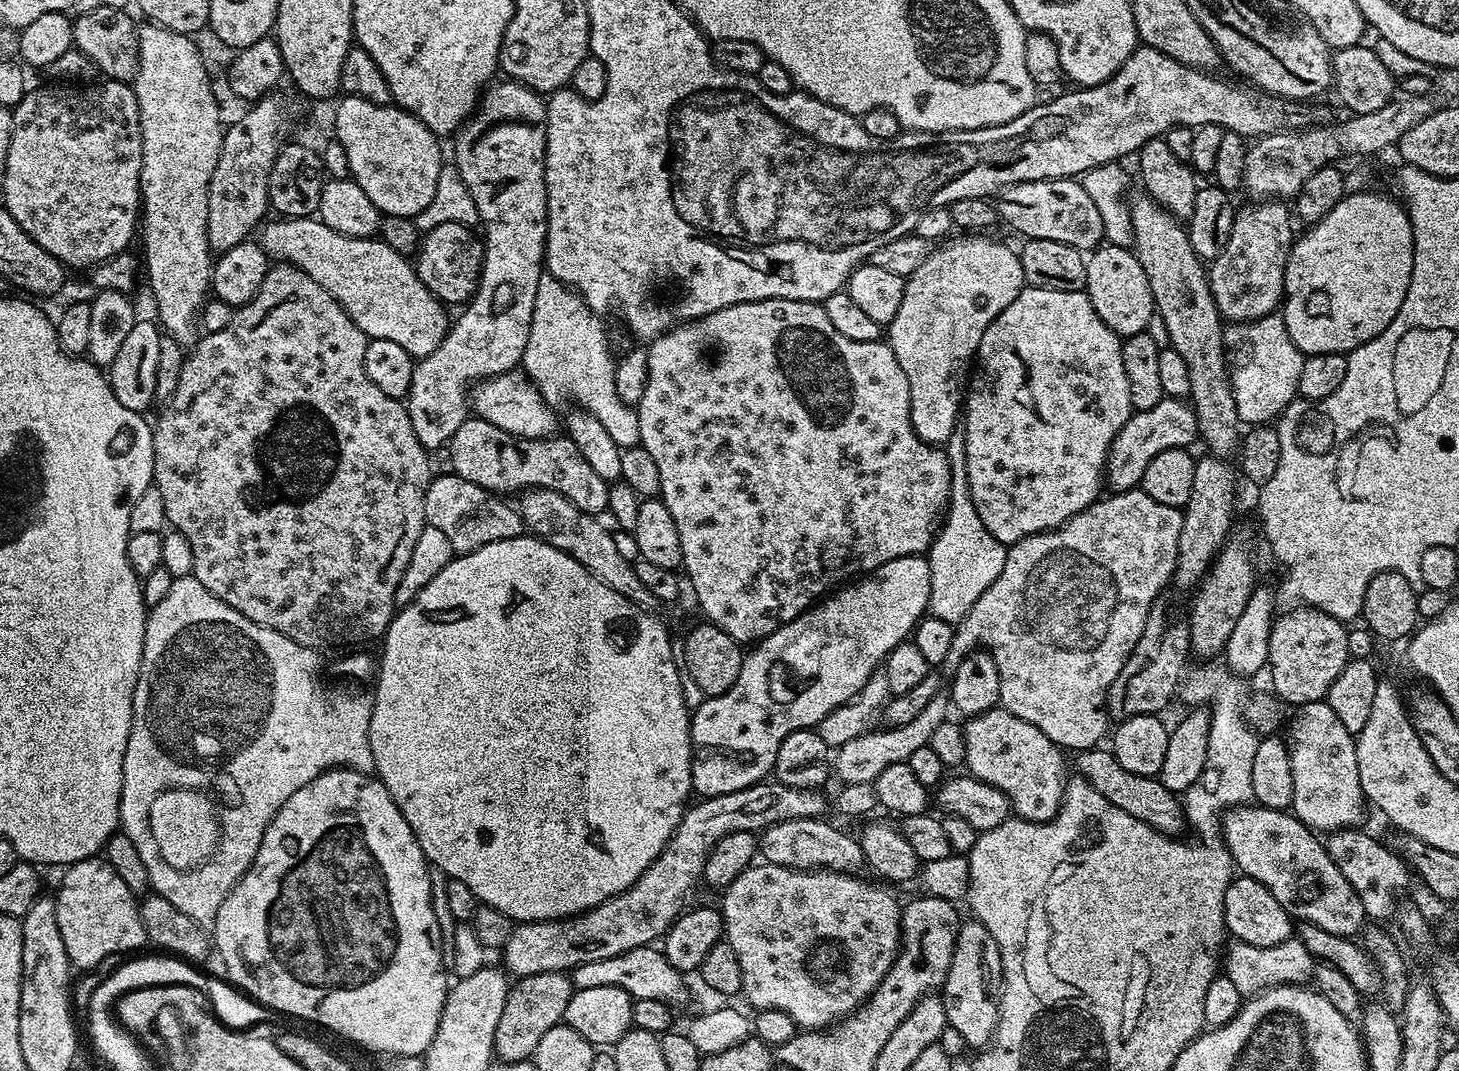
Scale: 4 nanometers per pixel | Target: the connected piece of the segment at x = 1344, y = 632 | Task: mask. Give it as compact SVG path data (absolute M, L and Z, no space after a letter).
M1289 608L1292 608L1289 612L1281 611L1275 617L1270 634L1267 667L1272 670L1271 691L1285 705L1318 703L1327 697L1334 678L1338 678L1348 664L1348 628L1345 621L1317 608Z

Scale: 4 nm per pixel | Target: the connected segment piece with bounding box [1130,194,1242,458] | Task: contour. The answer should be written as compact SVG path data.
M1140 194L1140 197L1135 201L1131 201L1130 207L1132 209L1132 244L1134 245L1134 251L1138 262L1142 262L1142 270L1146 270L1148 275L1148 281L1150 282L1150 290L1152 291L1152 303L1155 311L1158 313L1159 320L1166 326L1166 334L1168 335L1168 344L1174 350L1178 350L1178 355L1181 356L1186 362L1186 370L1190 370L1190 390L1188 391L1187 399L1190 401L1192 409L1194 410L1196 417L1198 418L1198 430L1200 431L1199 439L1204 440L1204 444L1209 453L1214 456L1221 458L1228 458L1239 449L1240 442L1242 439L1242 425L1238 418L1238 405L1234 403L1234 390L1232 389L1232 378L1230 375L1230 360L1224 357L1224 348L1226 349L1226 324L1220 315L1218 306L1214 302L1212 297L1212 291L1208 285L1208 278L1206 275L1205 265L1202 263L1200 257L1194 254L1194 250L1190 246L1188 241L1188 229L1181 221L1177 220L1176 217L1171 216L1165 210L1162 205L1156 200L1153 200L1151 196L1147 194Z

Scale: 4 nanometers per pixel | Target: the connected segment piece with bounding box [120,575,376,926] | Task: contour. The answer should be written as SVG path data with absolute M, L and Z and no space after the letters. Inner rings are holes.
M193 575L175 577L170 586L170 590L166 593L166 598L162 598L162 602L151 605L150 611L147 613L144 622L144 645L142 646L140 677L136 683L134 698L132 699L132 725L130 726L130 738L126 742L126 754L124 755L124 761L122 762L120 823L122 825L122 831L130 838L130 842L134 842L134 846L138 846L138 854L142 854L142 862L146 862L148 882L151 891L157 896L166 898L166 902L174 902L174 906L178 906L178 910L182 910L182 914L194 918L194 922L198 922L202 926L210 926L216 921L218 906L222 906L222 902L226 902L226 894L242 878L242 874L246 874L246 870L254 862L254 854L258 854L258 846L262 846L262 834L266 834L266 826L270 826L274 814L278 814L278 810L284 805L286 798L290 798L290 794L294 794L294 790L302 790L302 786L306 786L306 782L318 778L318 774L322 774L330 768L352 768L355 772L375 773L374 754L370 750L370 714L372 713L372 696L369 695L369 693L366 694L364 692L332 692L329 694L327 700L327 698L324 697L323 690L316 685L315 672L320 668L320 660L316 656L319 656L317 649L302 646L298 642L286 638L286 634L278 634L278 630L270 630L269 628L263 628L254 622L250 622L250 618L246 618L241 612L234 610L230 606L226 606L226 602L222 602L217 596L210 594L210 590L206 590L206 586L202 586L202 582L198 582Z

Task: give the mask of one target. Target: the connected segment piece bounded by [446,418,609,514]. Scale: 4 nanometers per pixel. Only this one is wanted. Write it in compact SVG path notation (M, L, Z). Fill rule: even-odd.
M469 418L462 422L462 426L458 426L452 439L448 441L447 452L452 459L451 471L457 476L466 478L466 482L482 486L489 494L508 494L504 492L516 491L519 493L530 488L545 488L562 494L583 512L604 514L608 511L609 481L598 478L598 473L588 465L586 458L582 458L582 454L578 454L578 446L574 446L574 442L566 434L547 436L544 440L521 440L498 430L498 426L490 426L490 422Z

